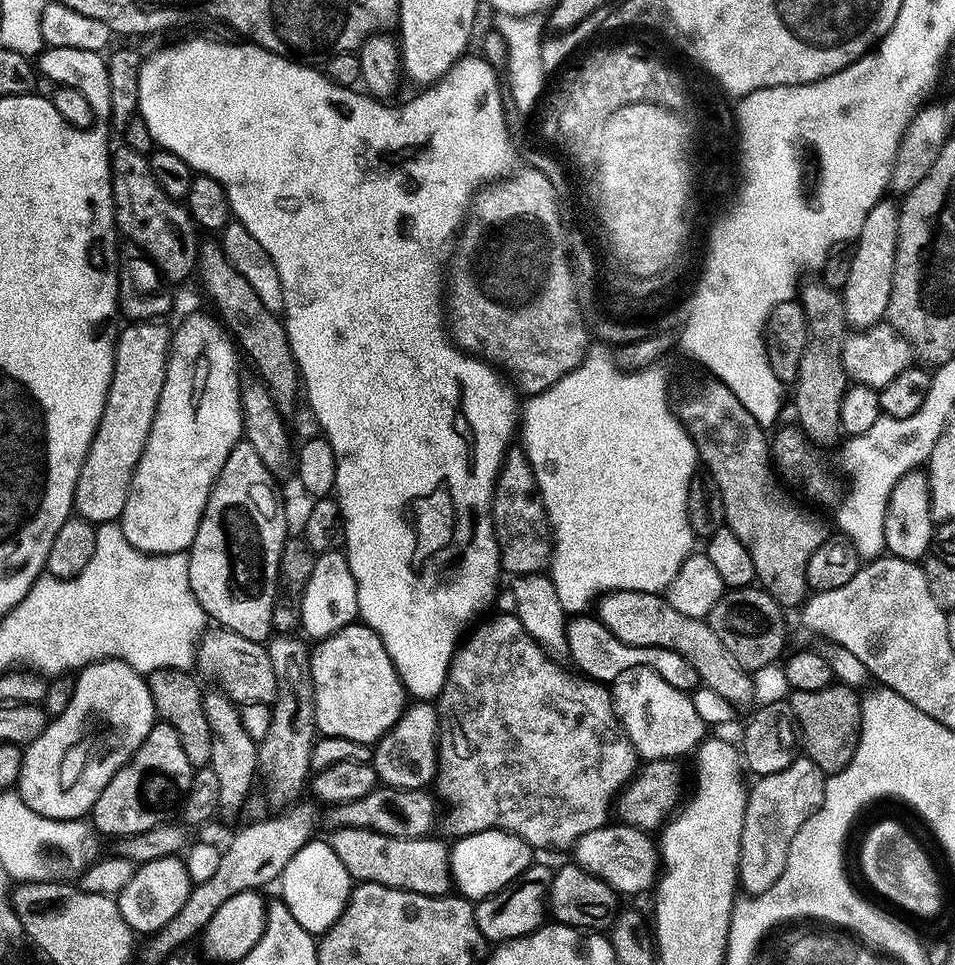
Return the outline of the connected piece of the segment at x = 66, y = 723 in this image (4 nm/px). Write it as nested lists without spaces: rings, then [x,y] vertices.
[[[100,660],[89,664],[75,677],[75,688],[66,712],[49,719],[43,734],[24,748],[18,793],[26,806],[48,819],[79,820],[91,813],[98,794],[106,790],[110,778],[135,754],[138,746],[157,723],[156,707],[150,698],[148,681],[121,660]]]

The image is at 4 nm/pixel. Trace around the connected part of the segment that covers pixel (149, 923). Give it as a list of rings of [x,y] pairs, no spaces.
[[[179,855],[167,856],[139,865],[134,878],[130,878],[126,890],[122,890],[119,896],[115,897],[115,901],[122,910],[122,918],[126,918],[133,932],[151,934],[161,932],[176,917],[178,910],[186,906],[186,898],[193,887],[183,859]]]

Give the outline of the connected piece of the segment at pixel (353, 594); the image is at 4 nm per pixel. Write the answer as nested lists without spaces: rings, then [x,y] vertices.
[[[343,551],[321,552],[317,555],[314,574],[310,574],[299,597],[298,611],[303,635],[312,642],[325,640],[330,634],[342,630],[357,619],[360,607],[356,579],[348,565],[347,555]]]

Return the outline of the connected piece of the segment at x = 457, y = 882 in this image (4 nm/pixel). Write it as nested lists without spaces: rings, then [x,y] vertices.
[[[491,828],[461,836],[451,845],[452,879],[455,891],[472,902],[495,896],[512,881],[518,879],[534,863],[534,850],[522,838],[501,828]]]

